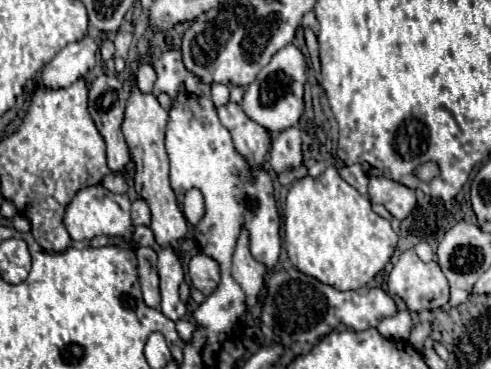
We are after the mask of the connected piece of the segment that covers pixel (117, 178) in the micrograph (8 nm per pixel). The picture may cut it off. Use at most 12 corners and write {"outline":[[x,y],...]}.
{"outline":[[108,173],[102,185],[112,193],[126,193],[122,175]]}

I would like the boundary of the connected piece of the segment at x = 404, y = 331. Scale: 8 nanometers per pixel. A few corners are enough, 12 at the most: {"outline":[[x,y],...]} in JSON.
{"outline":[[398,311],[376,327],[386,339],[408,339],[410,315]]}

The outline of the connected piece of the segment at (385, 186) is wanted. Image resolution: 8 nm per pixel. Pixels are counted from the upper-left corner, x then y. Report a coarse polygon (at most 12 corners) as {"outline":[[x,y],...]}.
{"outline":[[386,177],[370,179],[368,197],[398,221],[416,207],[414,191]]}

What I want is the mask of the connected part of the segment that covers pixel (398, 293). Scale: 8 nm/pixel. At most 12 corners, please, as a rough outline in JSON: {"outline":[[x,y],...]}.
{"outline":[[404,251],[388,293],[408,311],[446,305],[448,281],[436,261]]}

